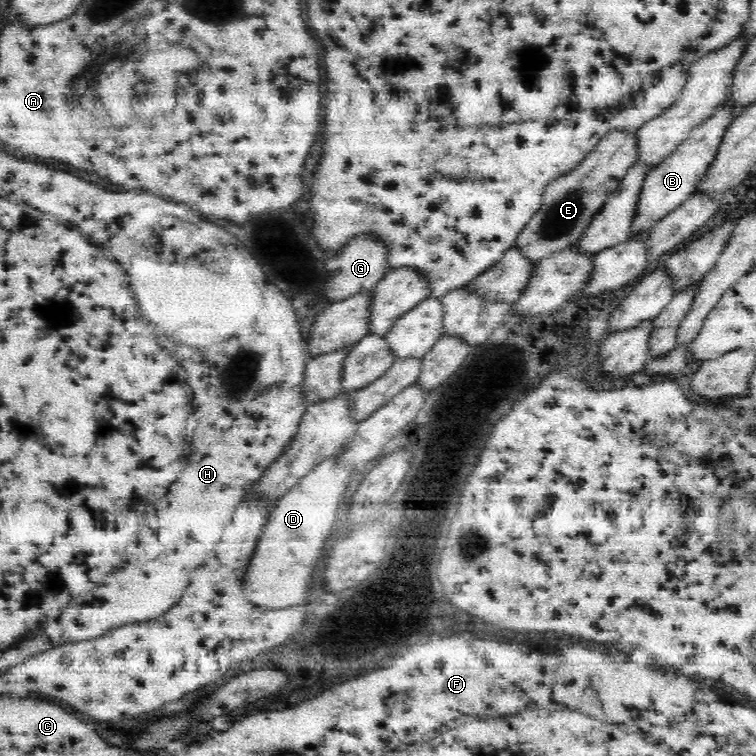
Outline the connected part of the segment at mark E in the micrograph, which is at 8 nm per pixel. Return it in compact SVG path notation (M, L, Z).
M621 130L606 132L576 170L554 178L546 186L540 210L518 235L515 248L530 262L537 263L558 250L576 245L592 218L608 200L609 194L616 190L630 167L638 162L638 155L637 130L628 134Z

